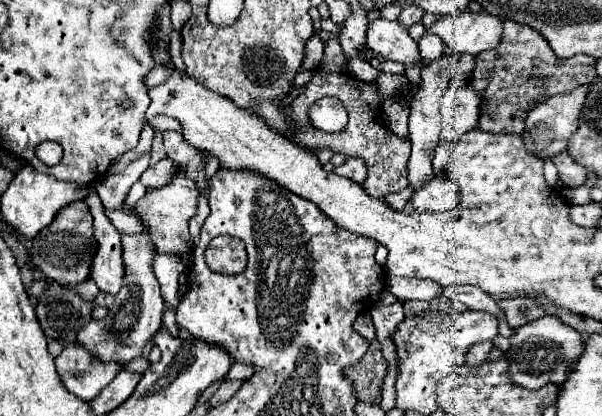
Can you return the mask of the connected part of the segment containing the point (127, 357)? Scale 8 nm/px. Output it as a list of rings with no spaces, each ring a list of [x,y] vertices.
[[[144,229],[144,235],[140,235],[138,239],[132,239],[130,235],[122,235],[122,247],[124,247],[124,265],[130,267],[130,271],[126,271],[126,275],[124,275],[122,289],[116,295],[116,301],[108,309],[108,315],[104,319],[98,319],[98,321],[96,319],[90,319],[88,323],[84,323],[78,329],[76,345],[88,349],[88,353],[92,353],[98,361],[104,361],[104,363],[106,361],[114,361],[114,363],[126,365],[134,357],[142,357],[144,347],[148,345],[148,341],[158,331],[160,321],[162,321],[162,313],[164,313],[164,301],[162,301],[162,295],[160,295],[158,281],[156,281],[156,277],[152,273],[152,257],[156,255],[156,251],[150,247],[150,239],[146,239],[146,229]]]

